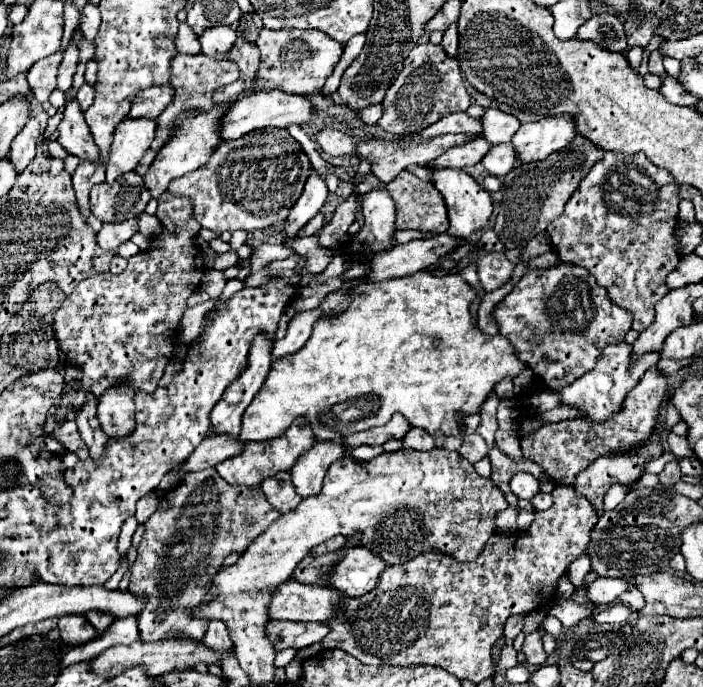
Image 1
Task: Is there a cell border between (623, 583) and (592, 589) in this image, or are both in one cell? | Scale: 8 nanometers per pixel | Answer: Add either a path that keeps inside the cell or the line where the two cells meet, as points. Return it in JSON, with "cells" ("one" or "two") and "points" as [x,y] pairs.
{"cells":"one","points":[[607,586]]}

